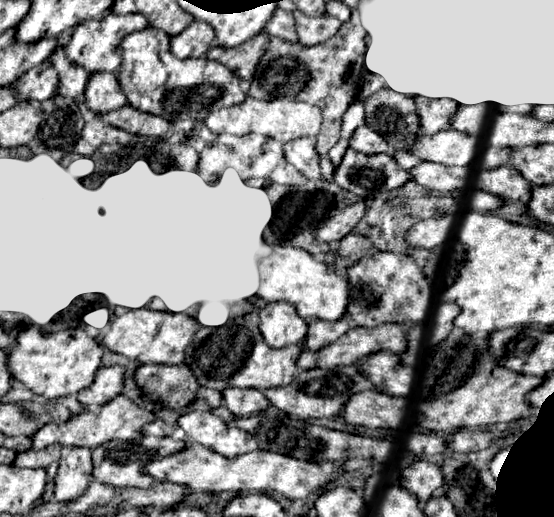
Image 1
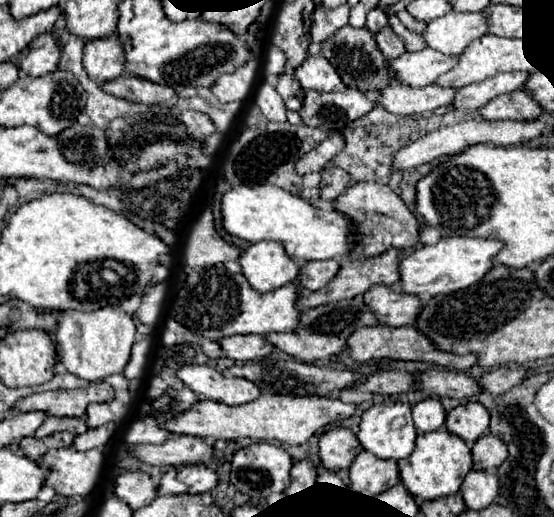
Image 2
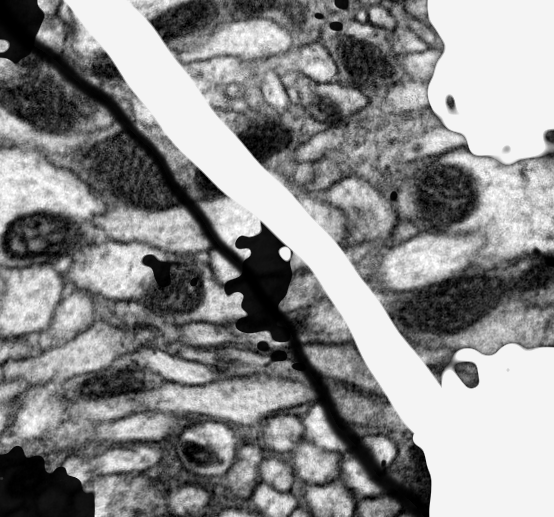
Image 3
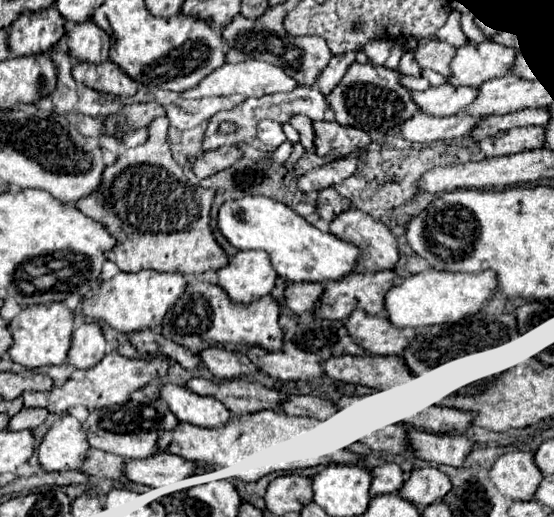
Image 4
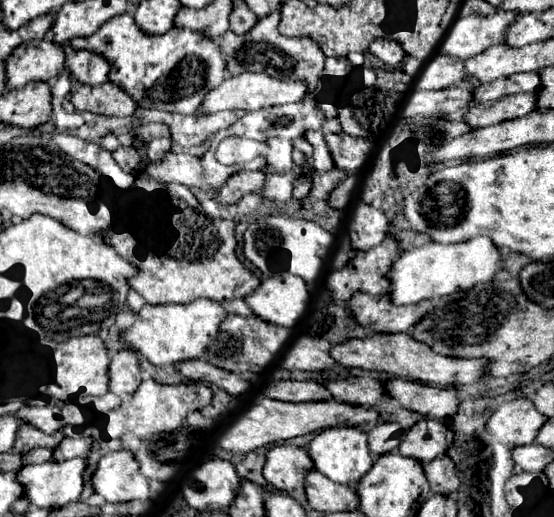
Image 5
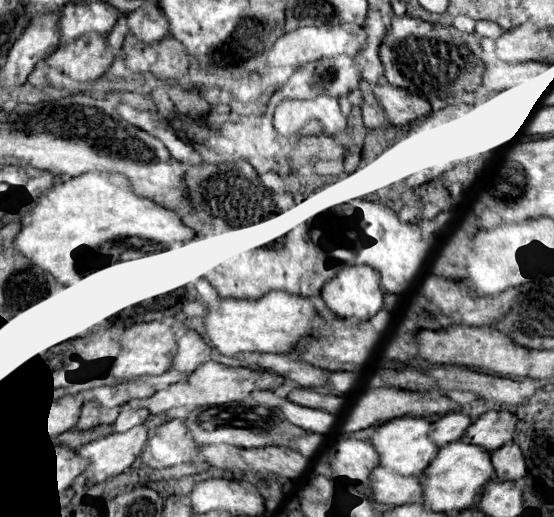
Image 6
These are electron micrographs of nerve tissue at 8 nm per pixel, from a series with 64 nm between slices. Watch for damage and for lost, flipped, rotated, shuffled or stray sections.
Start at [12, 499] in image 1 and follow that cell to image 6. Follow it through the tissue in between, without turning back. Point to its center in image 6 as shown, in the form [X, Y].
[116, 453]

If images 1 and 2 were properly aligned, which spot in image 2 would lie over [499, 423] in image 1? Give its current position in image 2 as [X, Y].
[544, 356]

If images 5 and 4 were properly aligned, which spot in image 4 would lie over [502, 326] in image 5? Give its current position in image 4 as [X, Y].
[508, 377]

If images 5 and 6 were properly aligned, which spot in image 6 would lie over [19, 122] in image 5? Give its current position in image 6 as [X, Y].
[68, 82]

